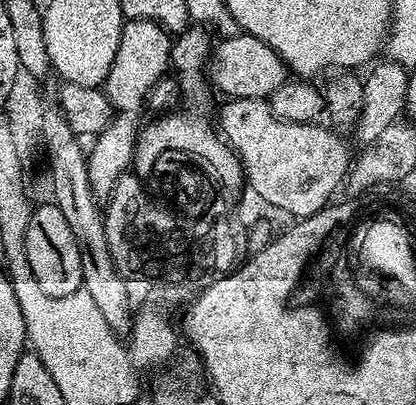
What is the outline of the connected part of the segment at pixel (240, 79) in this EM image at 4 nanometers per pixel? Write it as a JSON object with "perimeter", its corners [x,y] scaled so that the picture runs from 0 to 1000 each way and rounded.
{"perimeter":[[[579,79],[558,94],[529,94],[522,106],[507,126],[495,173],[505,185],[507,210],[517,220],[522,212],[534,230],[548,232],[538,237],[550,244],[630,242],[639,247],[659,227],[659,217],[695,200],[697,175],[673,146],[673,133],[659,128],[649,109],[620,99],[611,86]]]}

